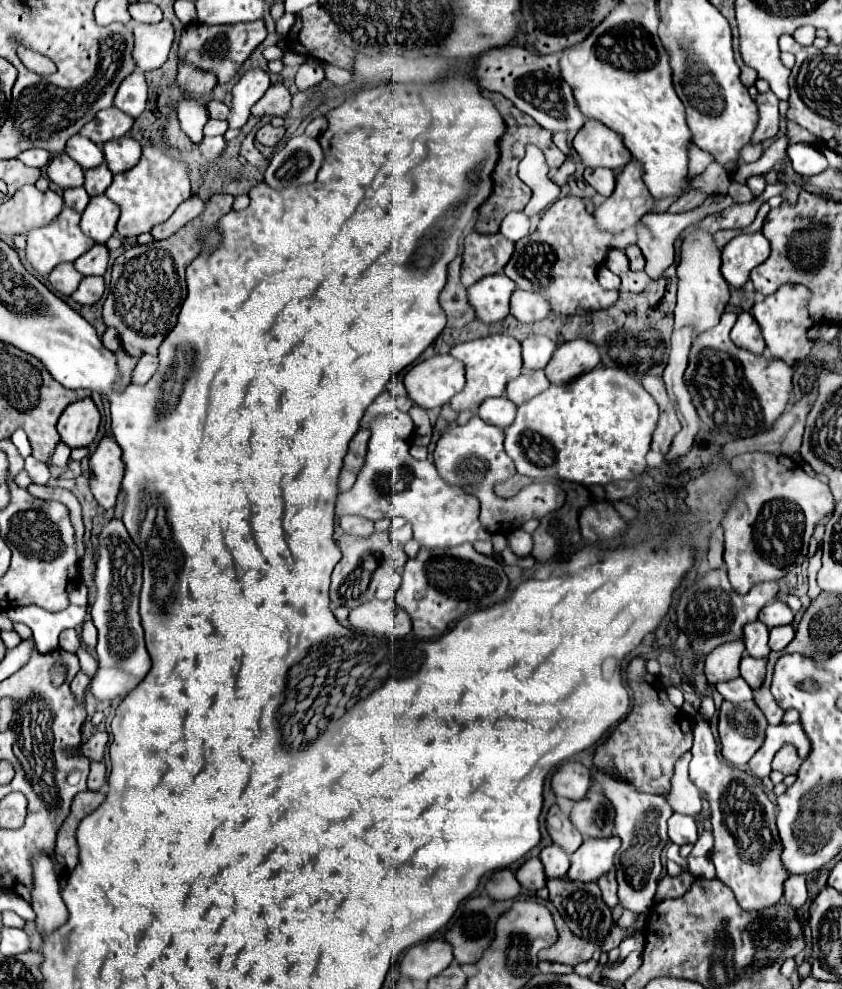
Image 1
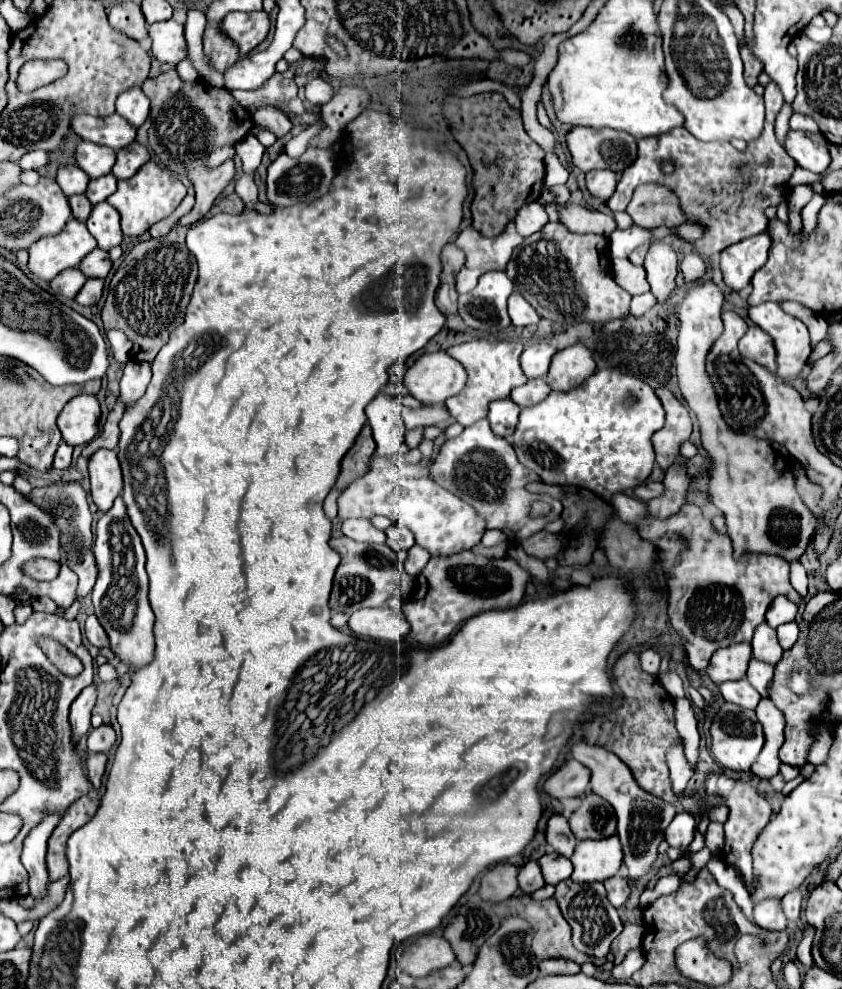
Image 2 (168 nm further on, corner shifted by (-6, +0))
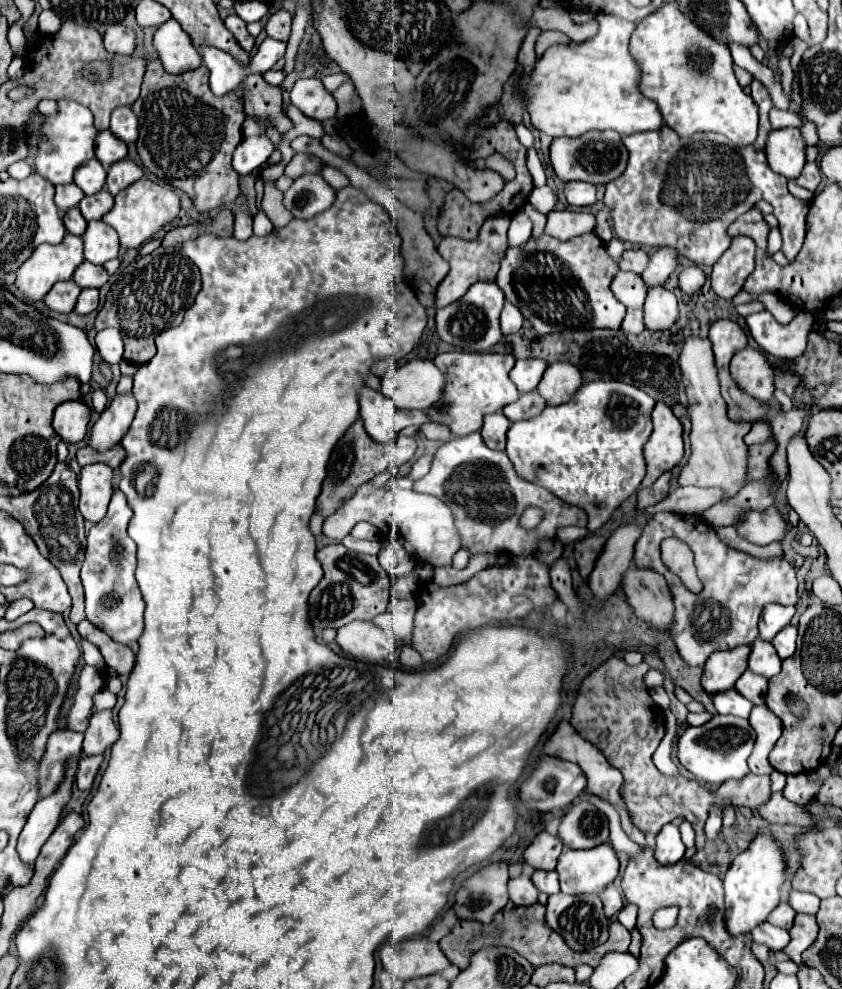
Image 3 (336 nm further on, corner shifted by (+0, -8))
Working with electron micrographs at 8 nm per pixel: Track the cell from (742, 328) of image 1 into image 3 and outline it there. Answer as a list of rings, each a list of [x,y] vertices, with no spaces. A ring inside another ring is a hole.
[[[746,346],[744,350],[738,350],[730,364],[730,374],[734,382],[744,390],[746,394],[752,394],[752,398],[770,402],[774,396],[774,372],[768,364],[766,356]]]

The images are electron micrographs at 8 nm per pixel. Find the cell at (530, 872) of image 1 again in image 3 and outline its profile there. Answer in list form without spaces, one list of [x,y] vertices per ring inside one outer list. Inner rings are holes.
[[[520,874],[508,882],[508,896],[514,906],[532,906],[538,900],[538,890],[526,874]]]

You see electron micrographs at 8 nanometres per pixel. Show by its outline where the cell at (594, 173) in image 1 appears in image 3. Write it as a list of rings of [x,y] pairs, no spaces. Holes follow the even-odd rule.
[[[568,182],[564,186],[564,194],[570,206],[592,206],[596,202],[596,186],[588,184],[588,182]]]

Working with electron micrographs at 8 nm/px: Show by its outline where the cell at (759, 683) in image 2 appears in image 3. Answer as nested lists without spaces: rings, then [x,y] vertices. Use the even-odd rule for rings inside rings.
[[[746,670],[734,684],[734,688],[744,694],[744,698],[752,700],[754,704],[764,704],[764,696],[768,690],[768,680],[764,676],[758,676],[750,670]]]

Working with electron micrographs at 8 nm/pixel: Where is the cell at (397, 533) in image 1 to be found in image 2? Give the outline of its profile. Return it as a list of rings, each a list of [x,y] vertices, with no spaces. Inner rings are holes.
[[[390,526],[386,530],[386,536],[388,536],[388,546],[398,554],[398,560],[406,560],[408,556],[408,550],[414,546],[414,536],[410,534],[410,530],[406,530],[406,526]]]

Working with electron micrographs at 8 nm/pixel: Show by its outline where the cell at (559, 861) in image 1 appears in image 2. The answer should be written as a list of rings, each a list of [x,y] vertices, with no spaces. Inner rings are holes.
[[[554,852],[544,854],[538,860],[538,864],[542,868],[546,884],[552,884],[552,886],[556,886],[562,880],[568,880],[570,874],[572,874],[572,862],[570,862],[570,858],[562,858],[560,854],[554,854]]]

